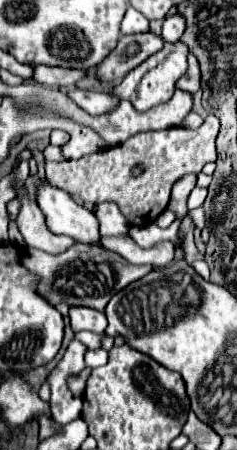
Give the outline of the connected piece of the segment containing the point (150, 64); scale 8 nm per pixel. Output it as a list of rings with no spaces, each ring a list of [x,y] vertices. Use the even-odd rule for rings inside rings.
[[[182,42],[176,44],[164,44],[164,48],[160,52],[156,52],[152,58],[148,58],[146,62],[142,62],[136,70],[132,70],[122,82],[120,86],[114,88],[114,94],[122,100],[130,100],[132,106],[138,112],[146,112],[156,104],[166,102],[172,94],[174,94],[174,84],[176,80],[186,72],[186,56],[188,56],[188,46]]]

